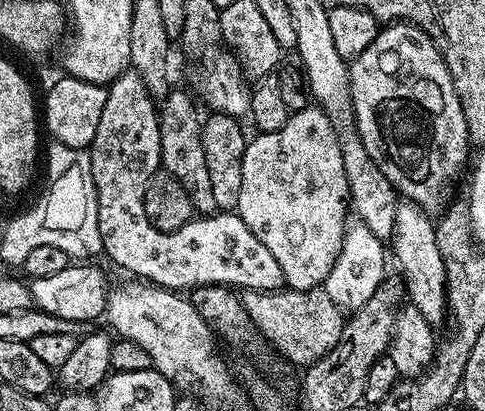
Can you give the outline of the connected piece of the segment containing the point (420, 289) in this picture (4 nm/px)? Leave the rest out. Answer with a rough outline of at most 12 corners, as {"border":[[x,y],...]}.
{"border":[[401,200],[390,253],[411,305],[445,324],[446,267],[433,218]]}

